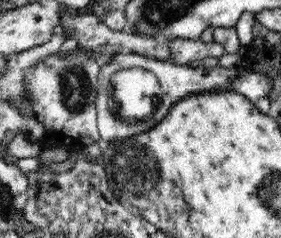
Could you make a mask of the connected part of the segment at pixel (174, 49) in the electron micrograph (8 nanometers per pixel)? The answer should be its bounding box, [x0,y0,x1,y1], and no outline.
[168,37,227,65]

